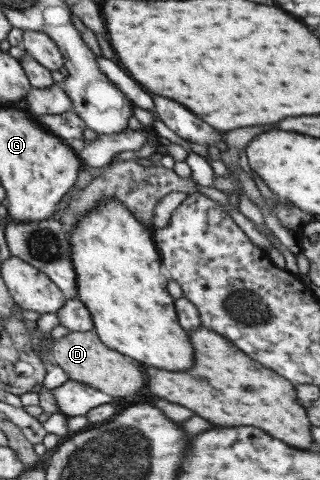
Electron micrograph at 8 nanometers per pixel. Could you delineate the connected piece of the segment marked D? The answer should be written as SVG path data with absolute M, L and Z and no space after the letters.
M93 330L73 331L55 339L50 353L54 363L67 374L69 380L84 383L111 397L127 397L143 387L143 373L139 371L139 367L101 343Z

